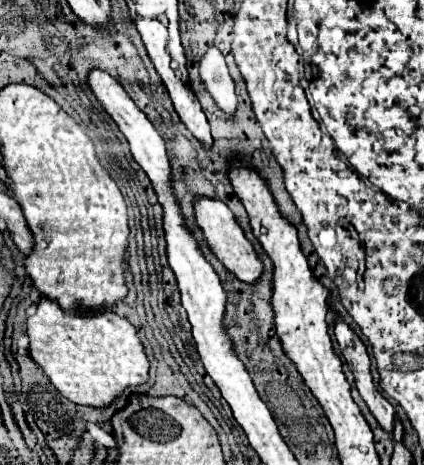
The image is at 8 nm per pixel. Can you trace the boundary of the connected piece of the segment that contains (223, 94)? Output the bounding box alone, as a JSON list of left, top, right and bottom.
[200,48,236,116]

